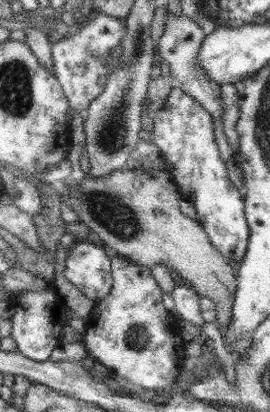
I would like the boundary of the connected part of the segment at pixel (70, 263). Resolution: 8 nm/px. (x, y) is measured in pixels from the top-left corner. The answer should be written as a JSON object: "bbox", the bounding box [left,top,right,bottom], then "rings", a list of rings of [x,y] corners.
{"bbox":[64,241,112,302],"rings":[[[77,241],[67,250],[64,276],[94,302],[104,298],[112,288],[111,262],[104,247]]]}

